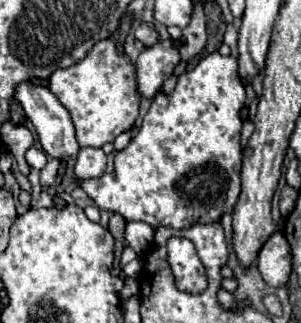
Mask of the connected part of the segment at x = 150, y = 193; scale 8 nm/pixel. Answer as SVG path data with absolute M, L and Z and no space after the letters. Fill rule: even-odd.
M213 52L209 56L205 56L193 70L189 72L183 72L177 80L177 86L171 94L165 94L163 90L155 96L149 112L145 114L143 118L143 126L139 128L139 134L129 142L127 146L127 156L125 158L141 158L141 182L135 184L135 172L133 172L133 166L125 164L125 166L119 166L121 160L117 160L117 166L115 166L115 172L109 174L109 178L93 178L93 180L83 180L79 182L79 186L95 200L95 204L103 210L109 210L109 212L117 212L121 214L125 220L141 220L141 222L147 222L149 226L153 228L159 228L159 226L169 226L169 228L175 228L175 230L183 230L183 228L191 228L195 226L197 222L199 224L213 224L213 222L219 222L219 218L223 214L229 214L239 198L239 192L241 192L241 108L245 104L245 86L239 78L239 64L233 56L221 56L219 52ZM199 168L203 174L201 176L185 176L187 172Z

